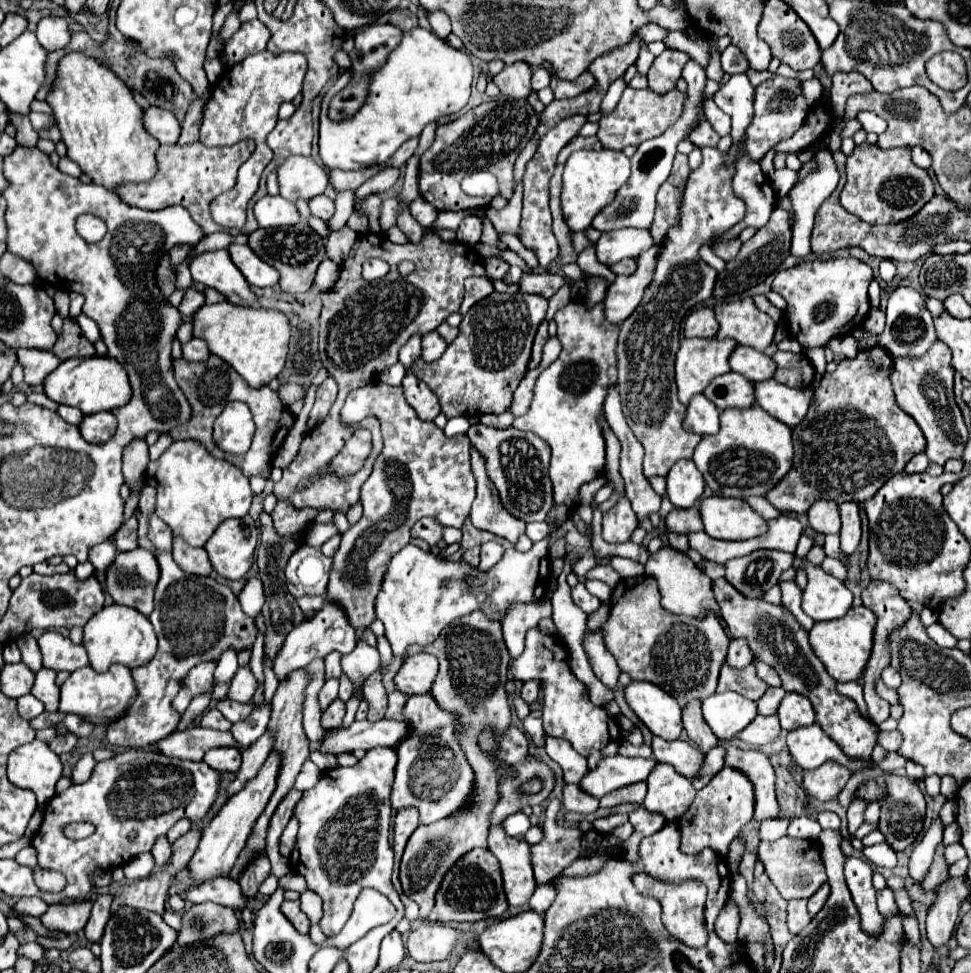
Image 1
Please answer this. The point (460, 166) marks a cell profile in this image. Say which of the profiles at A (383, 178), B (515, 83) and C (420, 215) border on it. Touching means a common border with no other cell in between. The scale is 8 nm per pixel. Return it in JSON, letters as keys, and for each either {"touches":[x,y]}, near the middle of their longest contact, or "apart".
{"A":"apart","B":{"touches":[512,96]},"C":{"touches":[429,203]}}

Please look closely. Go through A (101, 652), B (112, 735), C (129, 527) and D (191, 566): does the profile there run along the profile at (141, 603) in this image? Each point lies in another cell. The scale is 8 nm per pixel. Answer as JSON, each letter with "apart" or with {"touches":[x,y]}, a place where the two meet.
{"A":{"touches":[132,607]},"B":{"touches":[156,584]},"C":{"touches":[129,551]},"D":"apart"}

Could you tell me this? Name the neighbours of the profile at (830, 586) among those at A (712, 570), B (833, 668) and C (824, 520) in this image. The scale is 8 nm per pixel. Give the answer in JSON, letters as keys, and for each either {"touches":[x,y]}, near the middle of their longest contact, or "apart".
{"A":"apart","B":{"touches":[834,619]},"C":"apart"}

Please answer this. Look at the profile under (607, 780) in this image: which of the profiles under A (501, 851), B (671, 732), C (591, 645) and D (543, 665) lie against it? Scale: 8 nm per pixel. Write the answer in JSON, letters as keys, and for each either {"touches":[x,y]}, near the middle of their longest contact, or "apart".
{"A":"apart","B":"apart","C":"apart","D":{"touches":[601,761]}}

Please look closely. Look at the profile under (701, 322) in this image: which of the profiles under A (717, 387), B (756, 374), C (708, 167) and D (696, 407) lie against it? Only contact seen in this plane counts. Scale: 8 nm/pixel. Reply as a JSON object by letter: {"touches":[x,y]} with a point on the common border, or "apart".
{"A":"apart","B":"apart","C":{"touches":[690,310]},"D":"apart"}

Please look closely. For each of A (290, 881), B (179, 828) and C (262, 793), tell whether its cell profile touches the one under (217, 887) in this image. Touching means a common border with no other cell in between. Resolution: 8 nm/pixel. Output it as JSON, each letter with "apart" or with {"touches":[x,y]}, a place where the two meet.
{"A":"apart","B":"apart","C":{"touches":[210,878]}}

